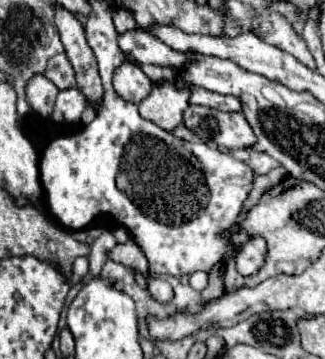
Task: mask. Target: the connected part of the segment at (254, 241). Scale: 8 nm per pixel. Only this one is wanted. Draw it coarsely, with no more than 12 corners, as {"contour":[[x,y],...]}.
{"contour":[[252,236],[240,250],[240,274],[264,266],[266,240]]}

